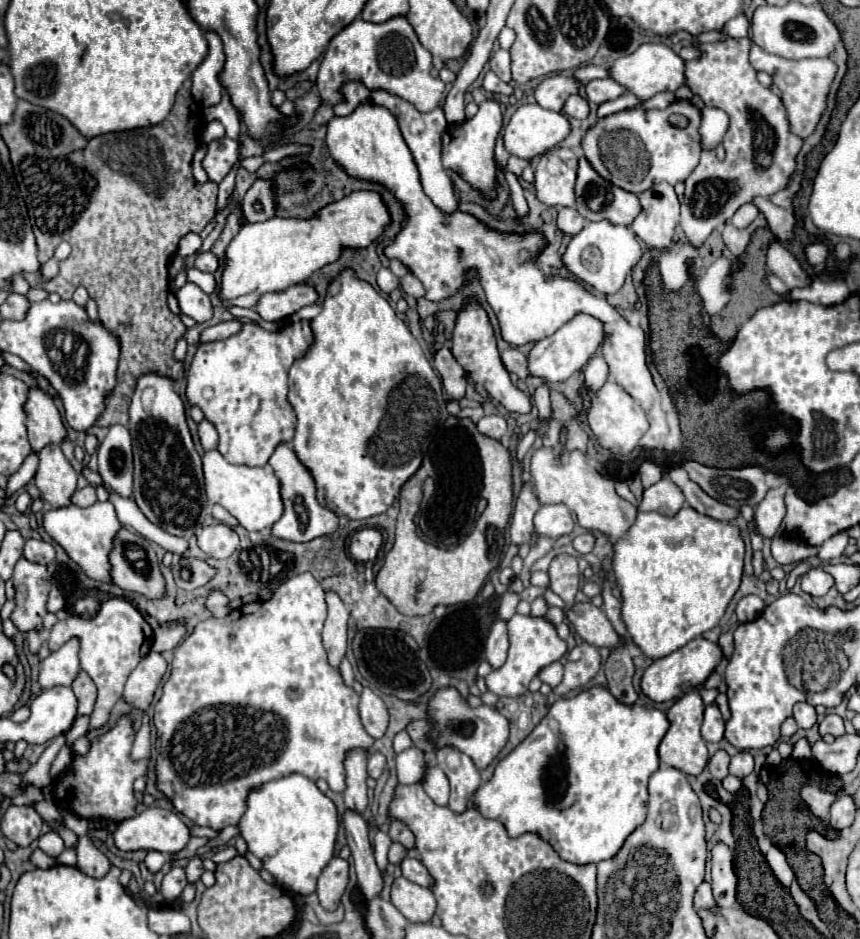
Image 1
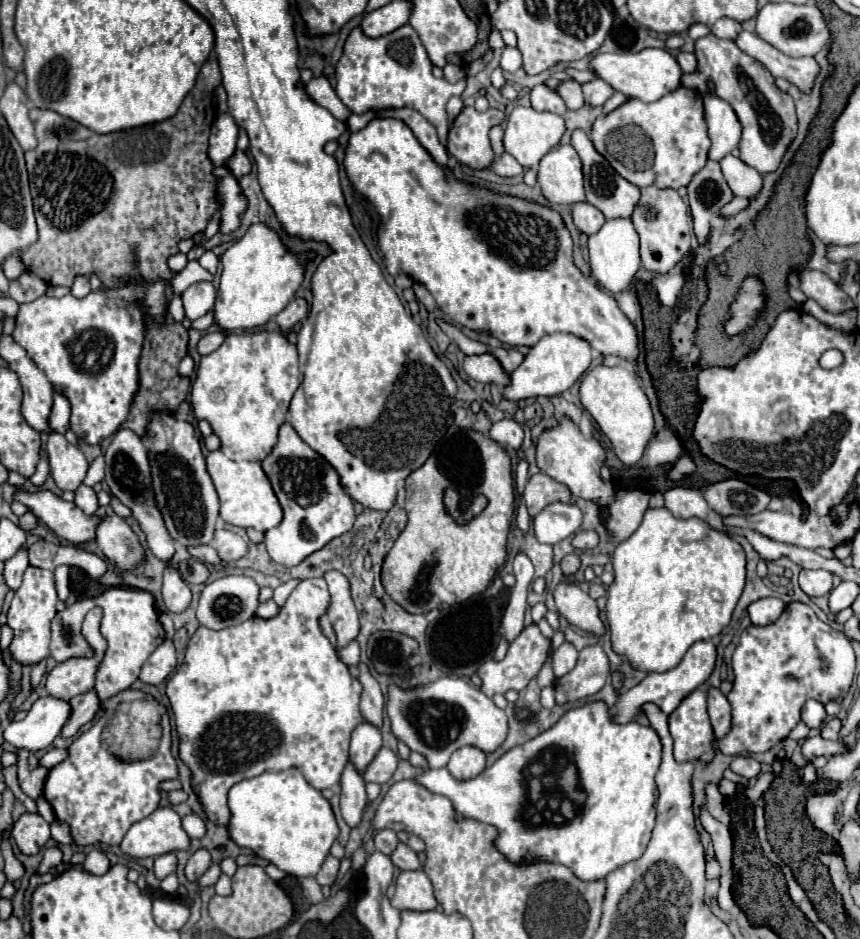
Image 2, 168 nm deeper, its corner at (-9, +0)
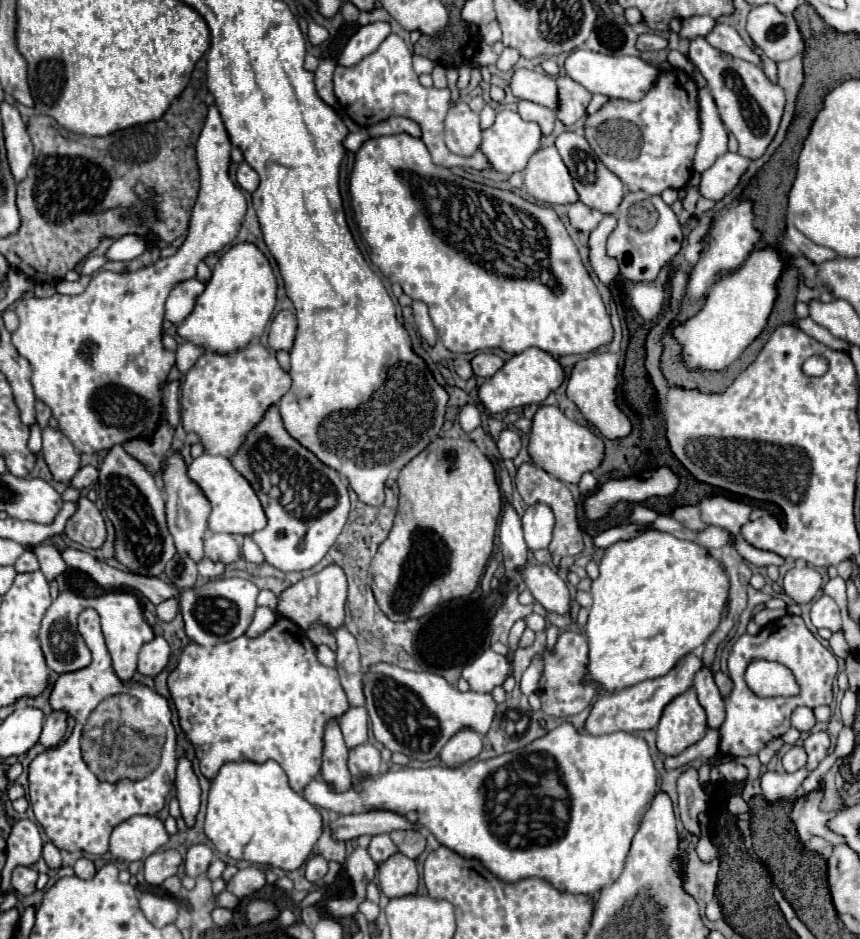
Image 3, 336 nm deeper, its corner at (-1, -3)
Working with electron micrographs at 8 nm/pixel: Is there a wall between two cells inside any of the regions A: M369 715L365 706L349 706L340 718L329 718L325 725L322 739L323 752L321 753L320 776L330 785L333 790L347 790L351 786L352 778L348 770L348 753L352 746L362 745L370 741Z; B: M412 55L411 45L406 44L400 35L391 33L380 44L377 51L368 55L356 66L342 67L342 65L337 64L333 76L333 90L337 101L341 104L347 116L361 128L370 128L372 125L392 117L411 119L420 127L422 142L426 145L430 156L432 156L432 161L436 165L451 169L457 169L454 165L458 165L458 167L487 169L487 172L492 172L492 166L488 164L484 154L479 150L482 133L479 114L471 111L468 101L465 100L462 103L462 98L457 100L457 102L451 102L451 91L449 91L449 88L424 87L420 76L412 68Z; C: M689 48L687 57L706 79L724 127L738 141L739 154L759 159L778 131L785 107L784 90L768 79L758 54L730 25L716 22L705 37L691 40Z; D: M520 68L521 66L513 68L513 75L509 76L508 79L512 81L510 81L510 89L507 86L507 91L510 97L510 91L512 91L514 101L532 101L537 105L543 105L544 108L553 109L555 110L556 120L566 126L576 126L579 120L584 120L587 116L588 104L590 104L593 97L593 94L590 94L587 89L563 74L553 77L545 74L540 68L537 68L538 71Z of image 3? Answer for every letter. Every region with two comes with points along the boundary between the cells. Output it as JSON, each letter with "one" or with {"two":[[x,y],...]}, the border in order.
{"A":{"two":[[338,718],[339,729],[348,749]]},"B":{"two":[[453,102],[444,117],[445,146],[451,152],[462,156],[478,150]]},"C":{"two":[[704,37],[709,44],[722,52],[743,58],[755,64],[760,64]]},"D":{"two":[[554,77],[556,86],[555,110]]}}

